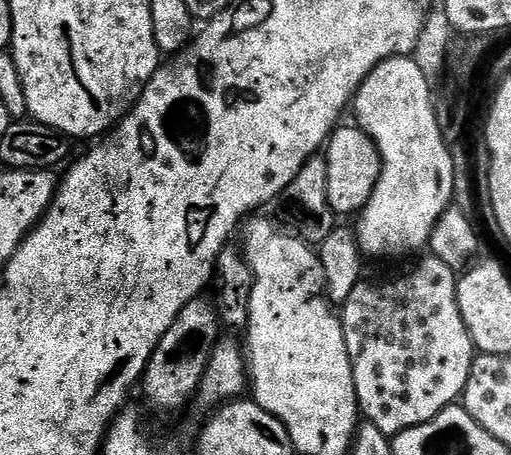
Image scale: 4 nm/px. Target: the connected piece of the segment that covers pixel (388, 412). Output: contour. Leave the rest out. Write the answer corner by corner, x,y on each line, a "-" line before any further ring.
425,254
421,258
422,260
410,272
403,273
398,280
389,280
386,284
368,284
368,282
357,284
355,290
351,290
351,298
347,298
347,302
339,312
343,326
343,338
347,342
347,354
351,358
351,370
353,371
360,415
368,423
379,426
379,430
383,430
383,434
390,438
398,436
403,430
411,430
423,422
431,422
431,418
435,418
445,408
450,407
456,401
453,399
456,396
458,399
464,393
475,359
473,339
463,322
463,314
459,310
459,302
457,301
458,273
453,271
451,266
447,266
447,263
441,262
437,256

